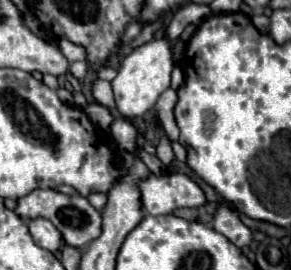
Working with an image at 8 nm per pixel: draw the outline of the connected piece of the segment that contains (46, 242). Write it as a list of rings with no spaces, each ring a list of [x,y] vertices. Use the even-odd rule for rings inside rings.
[[[46,218],[28,220],[28,228],[30,228],[30,234],[38,246],[42,246],[54,254],[60,250],[62,234],[56,230],[56,226],[50,220],[46,220]]]

